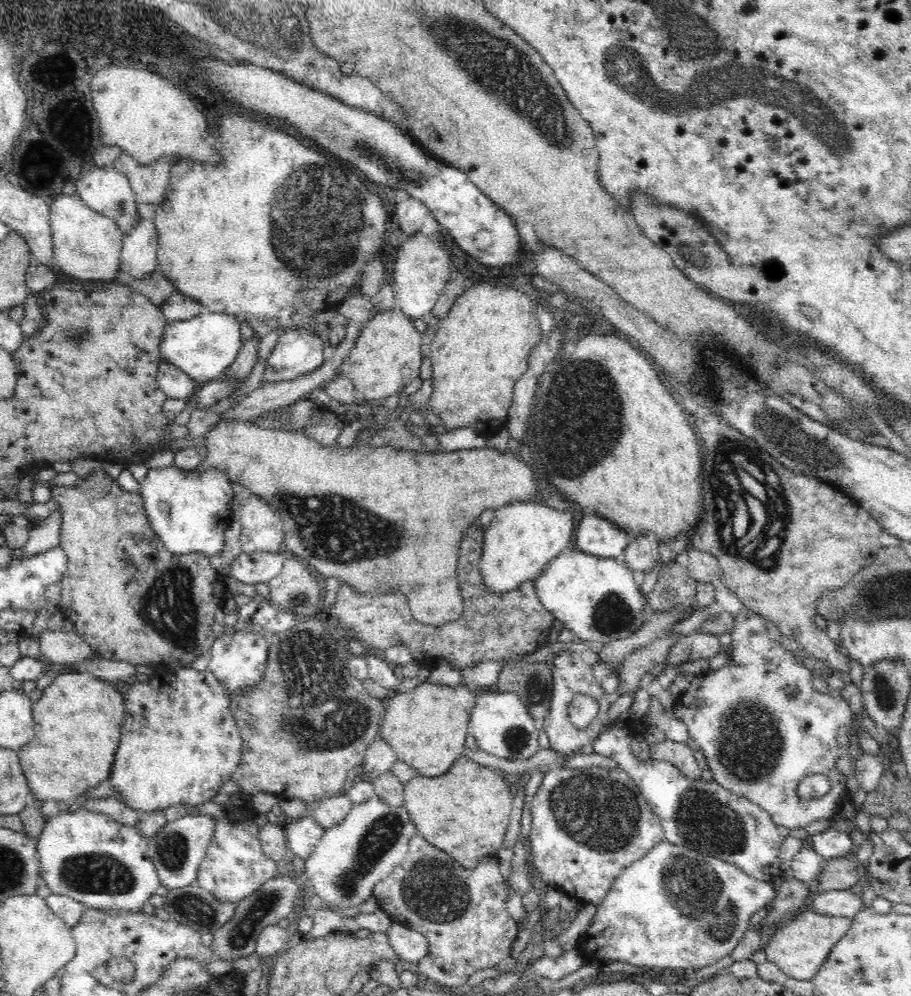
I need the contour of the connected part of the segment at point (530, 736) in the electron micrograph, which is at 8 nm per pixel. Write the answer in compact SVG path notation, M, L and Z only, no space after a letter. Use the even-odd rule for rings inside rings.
M479 692L476 694L474 711L469 719L469 734L474 737L477 742L477 748L484 750L492 756L498 758L511 758L516 760L524 760L524 758L532 758L538 750L539 745L539 728L535 726L533 717L528 713L529 704L524 704L523 700L514 692Z

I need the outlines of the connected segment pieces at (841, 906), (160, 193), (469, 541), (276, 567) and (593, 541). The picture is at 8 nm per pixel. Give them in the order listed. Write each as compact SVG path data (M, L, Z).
M846 889L828 890L815 894L810 908L818 914L853 919L864 906L861 896L852 893L850 889Z
M121 151L113 167L126 176L138 203L158 205L164 200L169 186L171 166L170 156L160 156L148 165L142 165L127 152Z
M477 522L470 525L462 538L457 571L465 610L457 620L441 626L426 625L413 618L408 600L402 593L362 595L344 583L340 584L334 608L323 611L323 616L331 625L346 630L368 648L384 651L390 646L403 645L418 664L430 667L432 663L445 661L460 671L478 662L505 662L512 657L536 652L546 642L555 617L540 604L534 581L528 580L517 590L504 595L488 591L479 569L484 536L484 530Z
M283 550L253 553L242 551L230 566L231 577L248 584L268 584L282 572L286 555Z
M581 516L576 532L576 546L580 552L611 559L622 556L628 546L626 532L600 516Z

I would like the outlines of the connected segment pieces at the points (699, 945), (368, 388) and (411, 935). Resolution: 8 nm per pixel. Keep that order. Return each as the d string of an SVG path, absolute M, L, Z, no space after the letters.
M662 840L656 843L656 846L653 846L645 855L644 858L632 862L631 866L628 866L619 874L608 894L597 906L597 911L586 932L577 940L576 949L585 956L586 962L594 959L600 965L602 962L610 960L612 962L627 962L638 967L648 966L648 968L654 968L656 966L658 968L674 968L674 970L680 969L682 971L687 968L694 968L694 970L706 968L706 966L714 964L716 961L724 958L724 956L730 955L734 948L737 947L737 942L740 942L740 939L751 926L750 919L752 915L757 910L765 907L769 908L772 902L774 902L774 898L776 898L777 890L774 889L772 882L756 879L728 862L682 845L675 845Z
M399 308L372 315L362 326L354 348L348 355L347 373L360 400L380 400L401 393L410 382L419 378L422 364L422 334L413 320Z
M393 922L386 935L388 935L390 945L396 951L396 956L401 960L407 960L416 965L419 960L428 955L428 939L406 925Z

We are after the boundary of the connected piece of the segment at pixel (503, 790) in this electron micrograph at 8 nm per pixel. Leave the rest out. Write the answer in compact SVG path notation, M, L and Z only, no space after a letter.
M461 755L448 772L432 777L418 774L404 788L403 805L419 835L444 850L462 867L477 868L484 856L495 855L503 846L514 796L497 771Z

